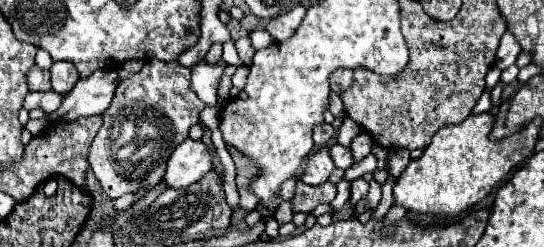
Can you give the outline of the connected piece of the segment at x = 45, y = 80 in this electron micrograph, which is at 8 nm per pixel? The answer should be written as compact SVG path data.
M32 66L28 70L28 78L26 78L28 90L50 90L50 72L42 70L38 66Z

